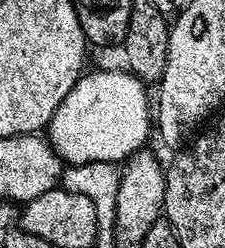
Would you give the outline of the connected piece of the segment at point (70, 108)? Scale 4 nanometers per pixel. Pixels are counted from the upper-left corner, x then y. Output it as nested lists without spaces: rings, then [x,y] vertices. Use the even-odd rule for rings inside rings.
[[[127,69],[91,71],[81,75],[76,87],[66,95],[48,122],[46,135],[65,164],[108,162],[116,165],[145,150],[147,143],[144,142],[148,134],[153,134],[154,107],[148,104],[149,88],[143,79]]]

